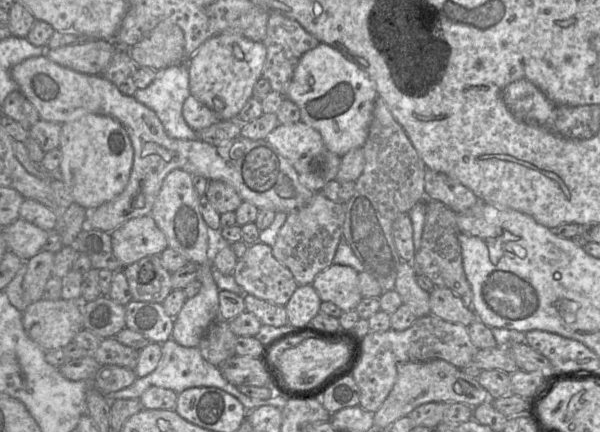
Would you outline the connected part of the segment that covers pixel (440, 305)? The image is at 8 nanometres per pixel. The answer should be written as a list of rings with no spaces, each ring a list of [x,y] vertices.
[[[436,285],[430,293],[430,310],[431,314],[443,320],[466,327],[477,319],[472,307],[466,306],[457,294],[449,288]]]

